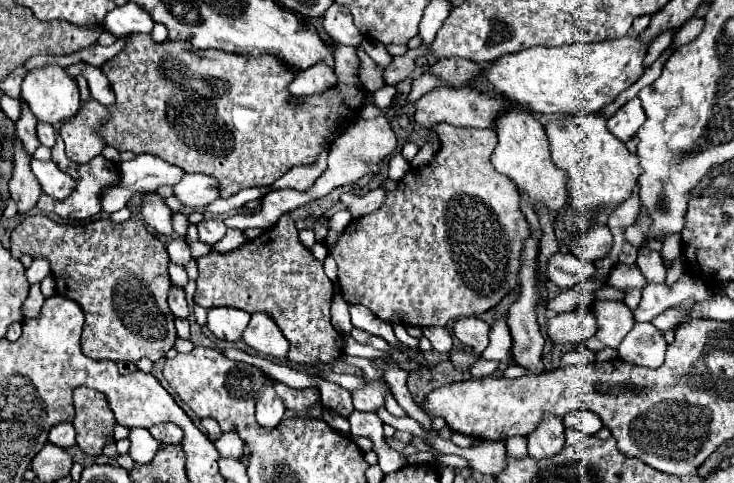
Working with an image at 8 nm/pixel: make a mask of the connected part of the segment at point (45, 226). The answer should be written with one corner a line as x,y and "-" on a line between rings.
28,216
10,234
10,254
14,254
16,258
20,258
22,254
46,256
50,260
52,274
56,278
56,294
78,302
86,314
82,352
88,358
114,362
138,362
140,358
150,358
152,362
158,362
174,346
174,316
170,316
170,308
166,304
170,290
170,258
166,246
148,232
142,220
130,218
118,224
110,218
100,218
88,224
70,226
58,224
46,216

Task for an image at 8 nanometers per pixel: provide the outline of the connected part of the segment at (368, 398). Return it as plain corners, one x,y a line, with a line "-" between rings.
356,358
354,366
362,368
362,378
364,378
364,386
360,390
352,392
352,402
354,402
354,410
360,412
378,412
380,408
384,408
384,400
386,394
390,394
390,386
386,384
382,370
364,358

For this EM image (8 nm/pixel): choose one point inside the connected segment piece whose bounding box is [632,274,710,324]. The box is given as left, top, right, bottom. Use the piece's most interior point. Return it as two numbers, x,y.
656,298

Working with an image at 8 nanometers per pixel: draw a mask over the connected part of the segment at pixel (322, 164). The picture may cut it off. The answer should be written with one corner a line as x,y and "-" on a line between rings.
326,148
322,152
322,156
318,158
318,164
312,164
312,166
298,166
298,168
292,168
286,176
282,176
278,182
274,182
270,188
272,190
278,190
278,188
310,188
316,178
326,170
326,156
328,156
328,150

